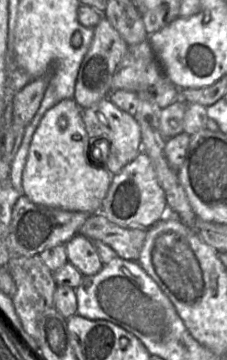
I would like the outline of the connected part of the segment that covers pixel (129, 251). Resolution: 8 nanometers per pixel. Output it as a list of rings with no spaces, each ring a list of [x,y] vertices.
[[[96,213],[85,221],[79,234],[104,242],[123,259],[138,261],[147,229],[123,228],[110,222],[102,213]]]

